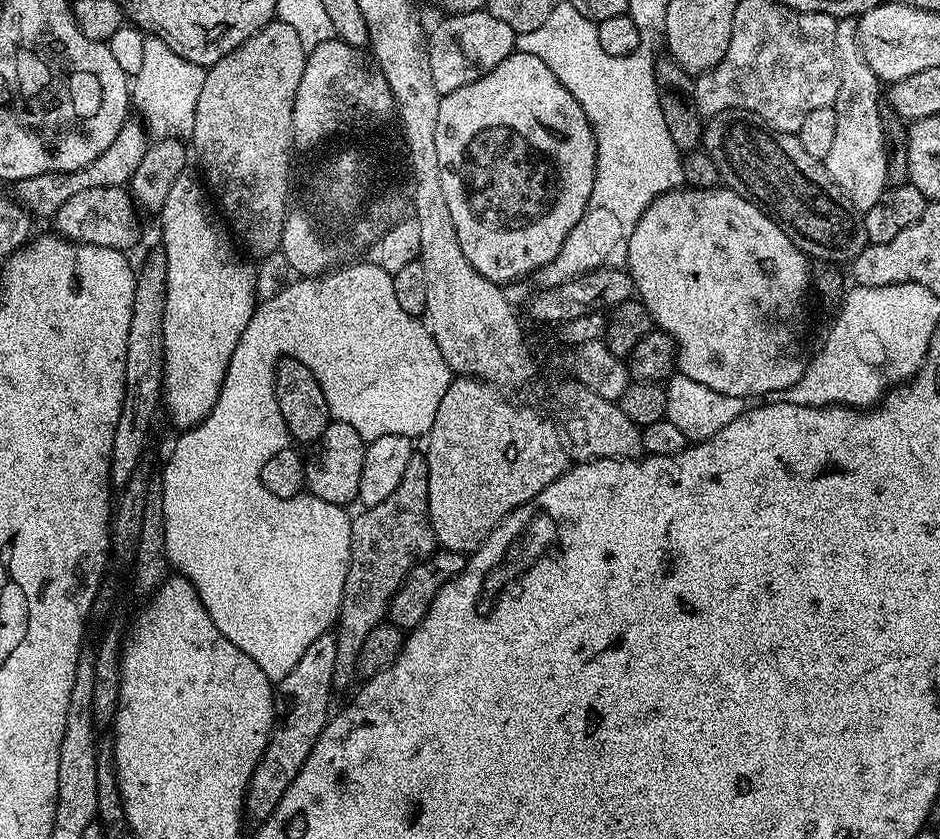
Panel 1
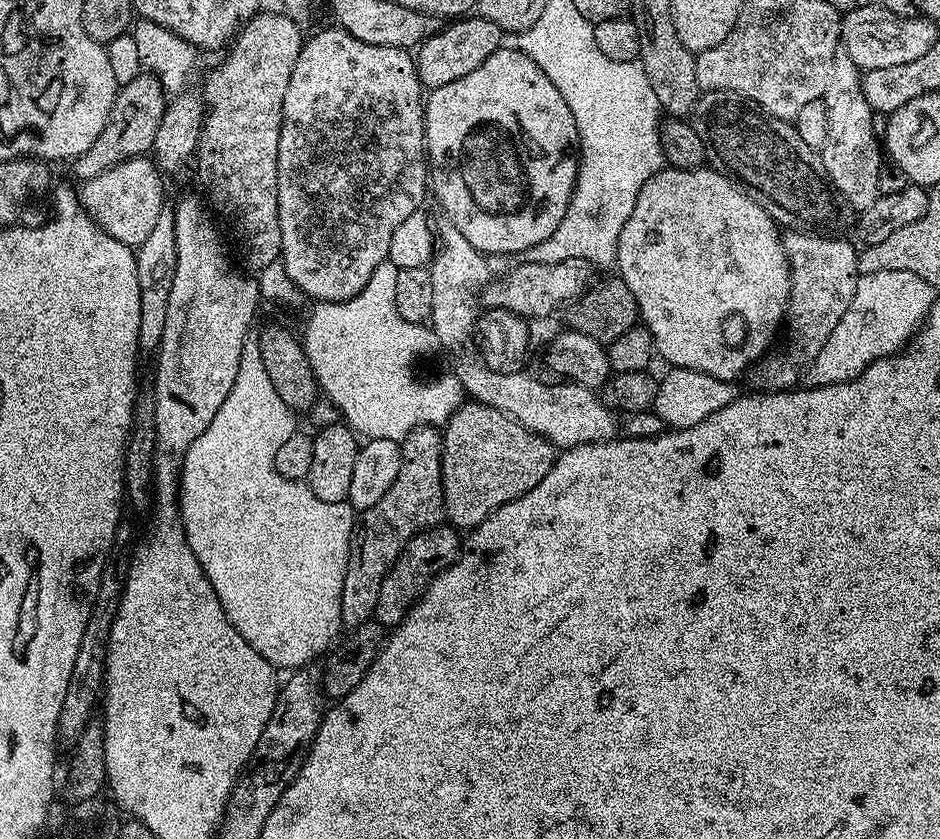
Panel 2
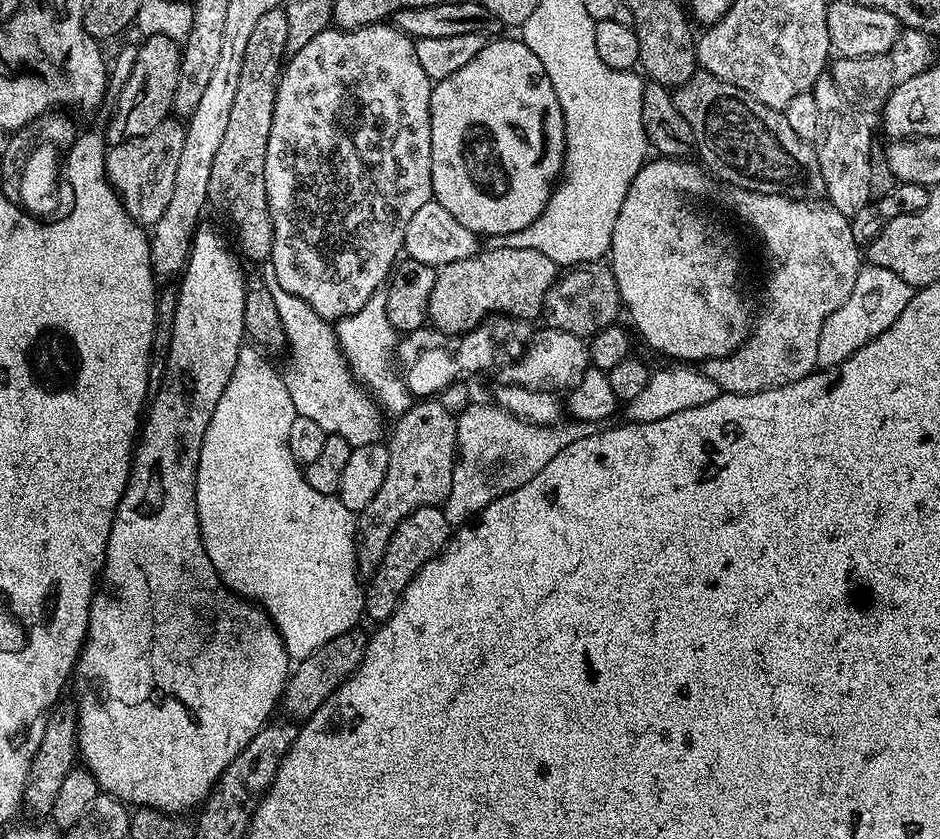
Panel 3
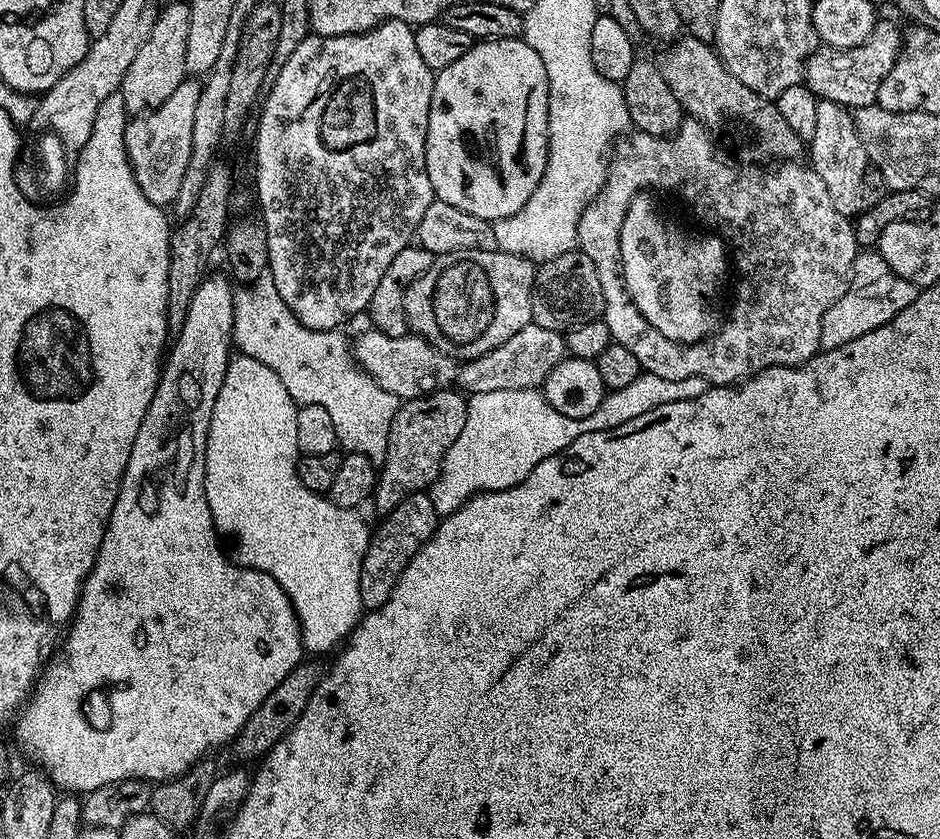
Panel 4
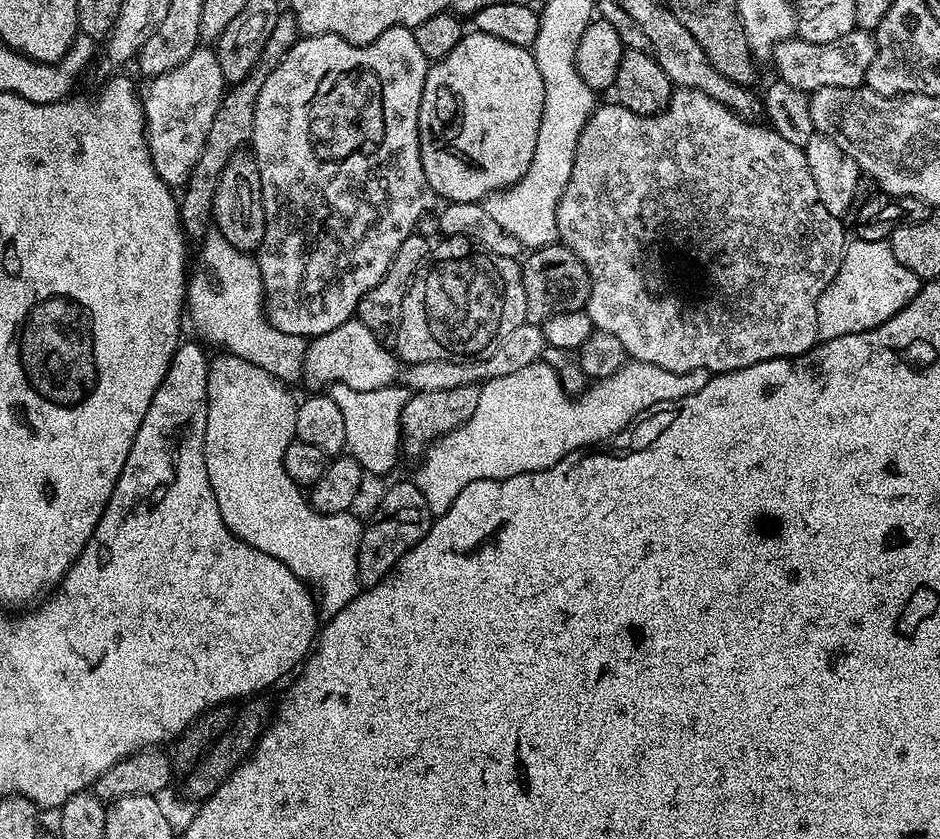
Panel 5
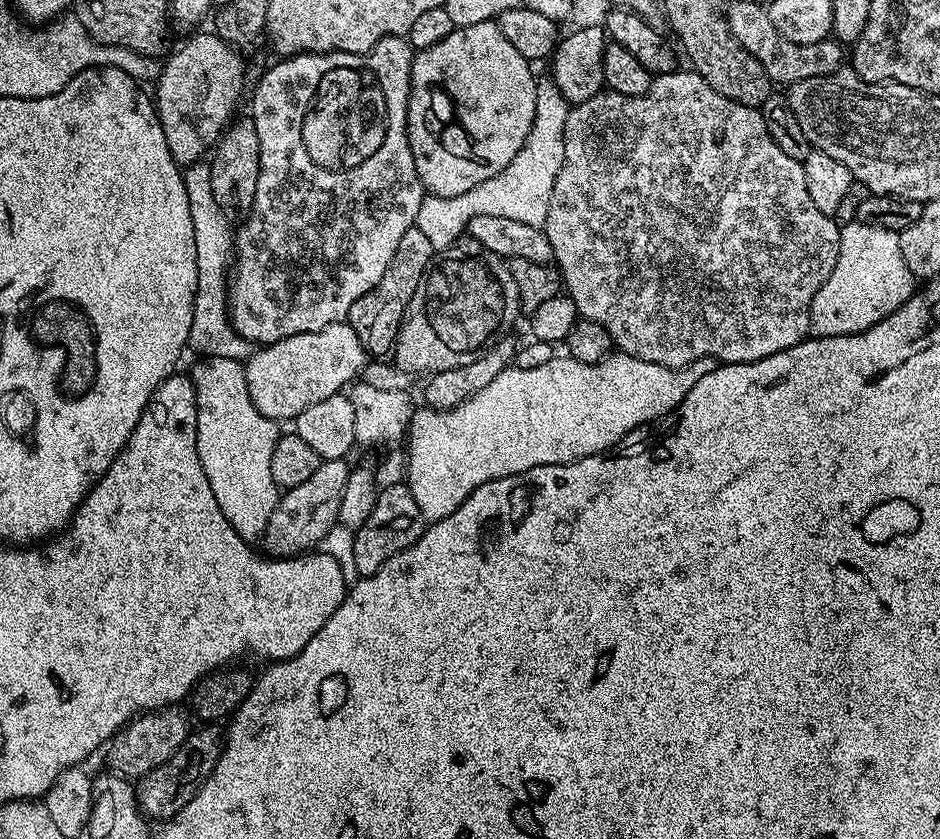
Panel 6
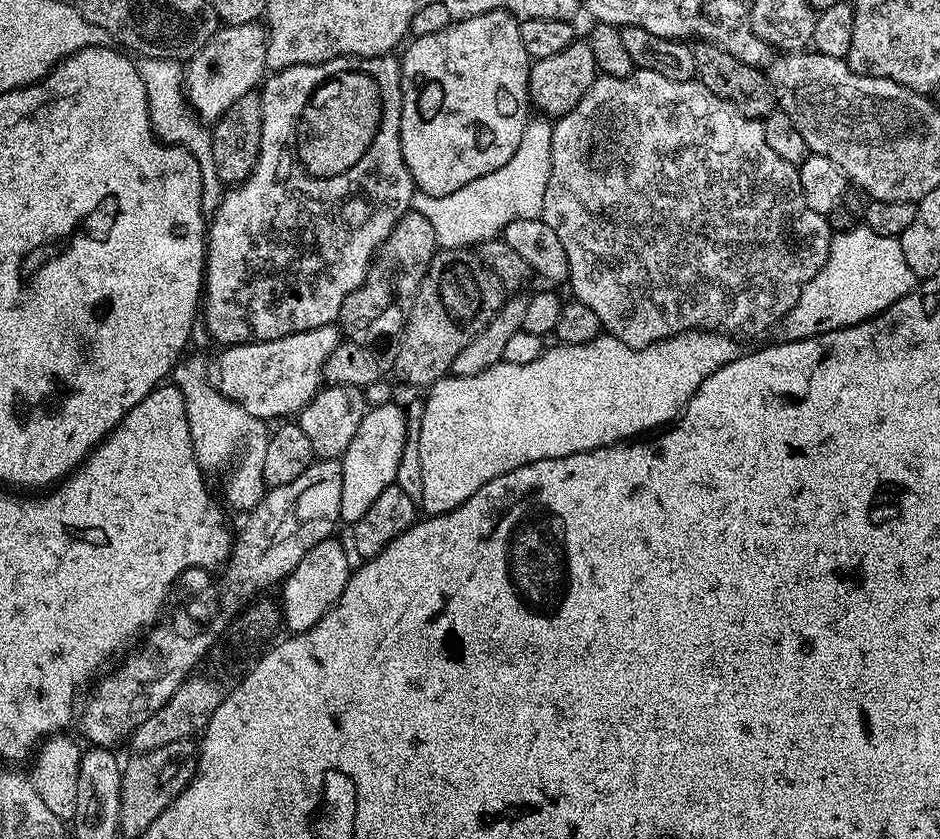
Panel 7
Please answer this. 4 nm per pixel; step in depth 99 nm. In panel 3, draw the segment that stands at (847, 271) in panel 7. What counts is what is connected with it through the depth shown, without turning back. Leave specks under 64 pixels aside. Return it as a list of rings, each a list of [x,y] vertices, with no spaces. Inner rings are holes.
[[[865,263],[860,269],[854,290],[826,322],[822,322],[822,334],[818,337],[817,365],[835,366],[841,364],[854,350],[862,350],[866,342],[878,338],[906,310],[914,290],[894,270],[886,270],[877,264]]]

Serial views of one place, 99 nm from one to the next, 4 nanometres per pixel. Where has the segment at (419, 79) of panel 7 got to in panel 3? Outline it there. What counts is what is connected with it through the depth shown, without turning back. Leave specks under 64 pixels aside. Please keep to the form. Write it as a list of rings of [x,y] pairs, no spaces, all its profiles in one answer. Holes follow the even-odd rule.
[[[492,38],[485,43],[482,50],[478,50],[478,54],[471,62],[466,62],[466,66],[462,66],[462,70],[454,70],[454,74],[450,74],[450,78],[442,78],[435,81],[432,86],[432,97],[430,98],[430,150],[432,151],[432,195],[436,201],[442,206],[446,206],[446,210],[450,210],[450,214],[454,214],[454,218],[458,218],[458,222],[462,222],[462,226],[466,226],[466,230],[475,232],[477,237],[484,236],[500,236],[507,238],[510,234],[514,234],[518,230],[528,228],[533,222],[540,217],[542,210],[546,206],[546,202],[550,198],[553,187],[557,180],[560,179],[561,171],[564,167],[564,119],[562,118],[562,110],[558,106],[558,98],[554,94],[554,86],[550,86],[550,78],[546,74],[546,70],[542,66],[542,62],[538,62],[538,54],[534,54],[534,50],[530,50],[530,46],[526,46],[523,39],[516,40],[496,40],[500,38]]]

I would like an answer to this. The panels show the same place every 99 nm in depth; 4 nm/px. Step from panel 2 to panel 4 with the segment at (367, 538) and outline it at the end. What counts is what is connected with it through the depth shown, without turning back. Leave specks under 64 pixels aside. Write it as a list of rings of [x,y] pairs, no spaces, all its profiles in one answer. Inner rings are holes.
[[[437,390],[403,401],[394,414],[389,441],[386,442],[385,458],[379,465],[374,489],[374,501],[381,508],[381,513],[386,514],[410,494],[431,488],[438,478],[446,450],[450,450],[458,434],[462,434],[468,413],[467,399],[459,391],[448,391],[452,390]]]

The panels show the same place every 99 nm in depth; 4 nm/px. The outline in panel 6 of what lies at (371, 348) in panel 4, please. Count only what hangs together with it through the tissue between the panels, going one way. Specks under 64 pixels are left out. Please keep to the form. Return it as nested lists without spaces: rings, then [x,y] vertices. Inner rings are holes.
[[[345,322],[257,347],[243,367],[257,410],[271,420],[292,422],[302,410],[343,393],[363,373],[365,363],[362,342],[358,342],[358,334]]]

